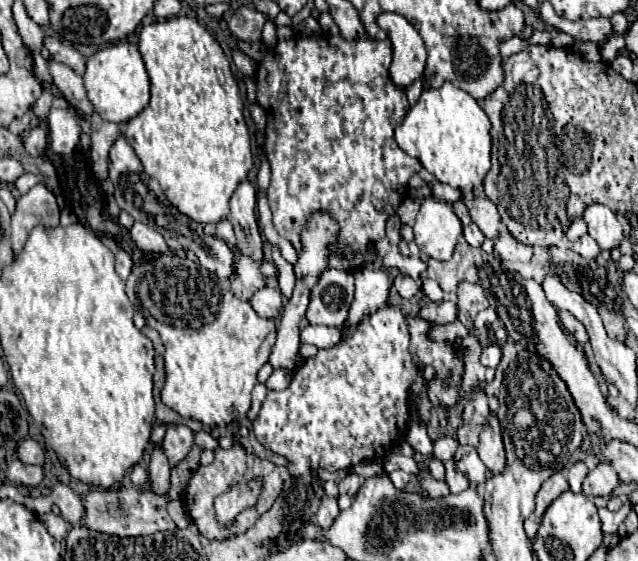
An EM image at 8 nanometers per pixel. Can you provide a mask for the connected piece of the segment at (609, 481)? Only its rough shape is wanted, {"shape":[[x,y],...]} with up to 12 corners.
{"shape":[[602,461],[588,473],[582,489],[610,495],[620,485],[618,473]]}

